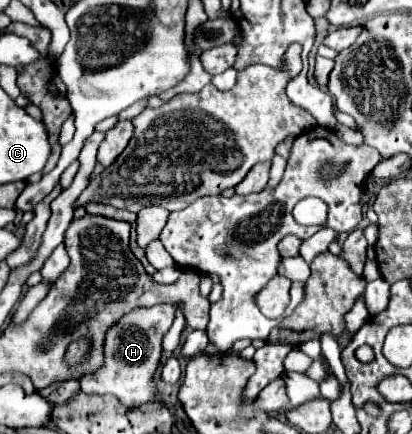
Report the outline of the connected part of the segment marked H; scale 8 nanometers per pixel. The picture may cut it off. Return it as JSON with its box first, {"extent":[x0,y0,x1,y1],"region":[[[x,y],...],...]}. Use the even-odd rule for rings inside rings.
{"extent":[80,303,176,407],"region":[[[160,303],[146,311],[130,311],[130,315],[126,315],[126,319],[120,319],[108,331],[108,337],[106,337],[106,347],[104,347],[106,365],[102,367],[102,371],[84,375],[80,379],[82,391],[88,395],[112,393],[118,399],[122,399],[122,403],[126,403],[128,407],[134,407],[134,403],[154,401],[158,391],[152,383],[152,377],[154,377],[154,371],[160,361],[162,337],[174,321],[174,311],[176,311],[176,307],[172,303]]]}

